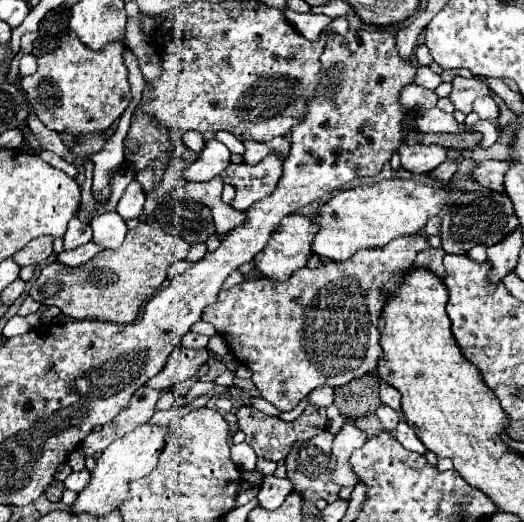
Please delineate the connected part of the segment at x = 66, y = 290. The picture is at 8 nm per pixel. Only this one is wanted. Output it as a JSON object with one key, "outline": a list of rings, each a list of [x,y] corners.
{"outline":[[[140,222],[134,230],[128,230],[126,240],[116,250],[102,250],[88,264],[78,268],[50,264],[42,268],[42,274],[30,288],[30,296],[40,304],[58,306],[66,316],[76,320],[106,320],[114,324],[130,324],[136,320],[144,302],[166,280],[174,262],[184,260],[190,252],[190,244],[166,234],[158,222]]]}

